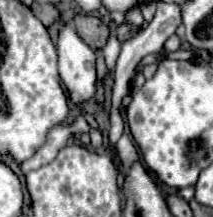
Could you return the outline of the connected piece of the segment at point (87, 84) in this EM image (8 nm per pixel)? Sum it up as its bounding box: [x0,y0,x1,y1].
[57,23,95,103]

